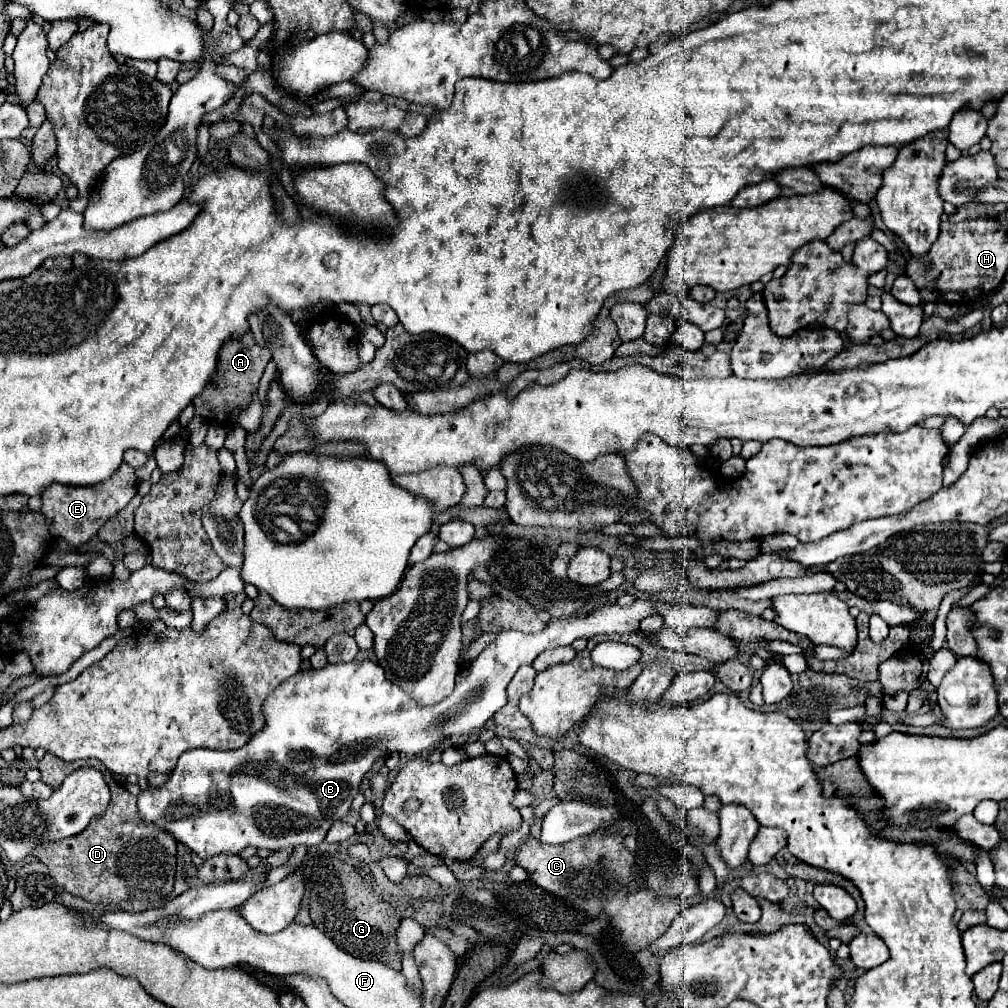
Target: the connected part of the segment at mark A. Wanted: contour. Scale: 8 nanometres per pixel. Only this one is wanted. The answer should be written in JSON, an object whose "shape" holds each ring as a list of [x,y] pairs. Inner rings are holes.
{"shape":[[[245,334],[241,340],[229,340],[223,344],[221,352],[219,352],[219,362],[217,362],[217,372],[213,376],[213,380],[209,380],[205,392],[201,392],[201,396],[197,396],[193,400],[195,412],[197,416],[205,418],[205,420],[213,420],[217,424],[221,424],[223,428],[233,428],[237,426],[237,416],[251,404],[255,392],[257,392],[257,384],[259,378],[265,370],[265,366],[271,360],[271,352],[263,346],[259,346],[253,340],[253,334]]]}

